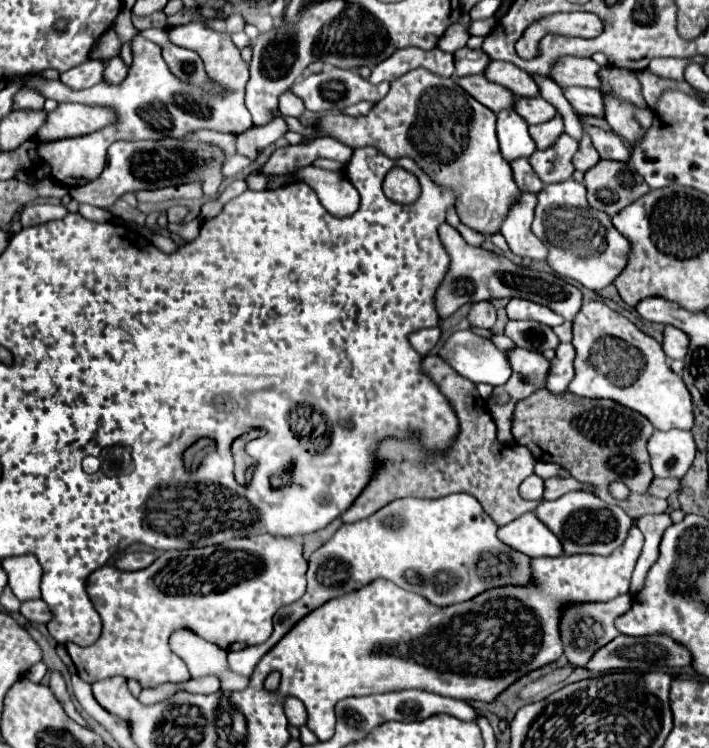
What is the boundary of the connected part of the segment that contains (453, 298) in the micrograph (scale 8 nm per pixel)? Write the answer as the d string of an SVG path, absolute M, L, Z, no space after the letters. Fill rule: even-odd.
M446 222L440 226L440 240L452 258L450 270L448 270L442 286L436 292L436 308L442 318L452 316L460 306L464 306L468 302L494 300L494 298L528 298L536 304L548 306L550 310L554 310L568 322L572 322L576 312L580 310L580 304L582 304L580 288L566 282L558 274L530 270L530 268L514 264L506 256L498 256L490 250L470 246L460 236L460 232ZM478 296L484 296L484 298L478 298Z

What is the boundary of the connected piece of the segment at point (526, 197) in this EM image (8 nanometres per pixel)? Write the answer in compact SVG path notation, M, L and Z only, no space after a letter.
M520 190L520 196L510 206L504 224L500 226L500 232L514 254L532 260L546 260L546 244L542 244L530 230L534 208L536 194Z

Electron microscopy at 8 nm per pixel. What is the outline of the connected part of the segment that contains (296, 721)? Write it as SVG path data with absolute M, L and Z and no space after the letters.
M286 698L284 702L284 708L286 708L286 716L288 716L288 722L296 728L302 728L308 720L308 714L306 714L306 708L302 706L300 700L296 698Z

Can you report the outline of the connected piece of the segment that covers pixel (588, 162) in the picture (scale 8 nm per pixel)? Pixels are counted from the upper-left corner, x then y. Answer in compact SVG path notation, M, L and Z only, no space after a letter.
M584 134L584 136L582 136L582 140L580 140L580 148L578 148L576 156L574 156L574 168L576 168L576 170L586 172L586 170L590 170L598 160L600 160L598 150L594 148L594 144L592 144L590 136L586 136L586 134Z

